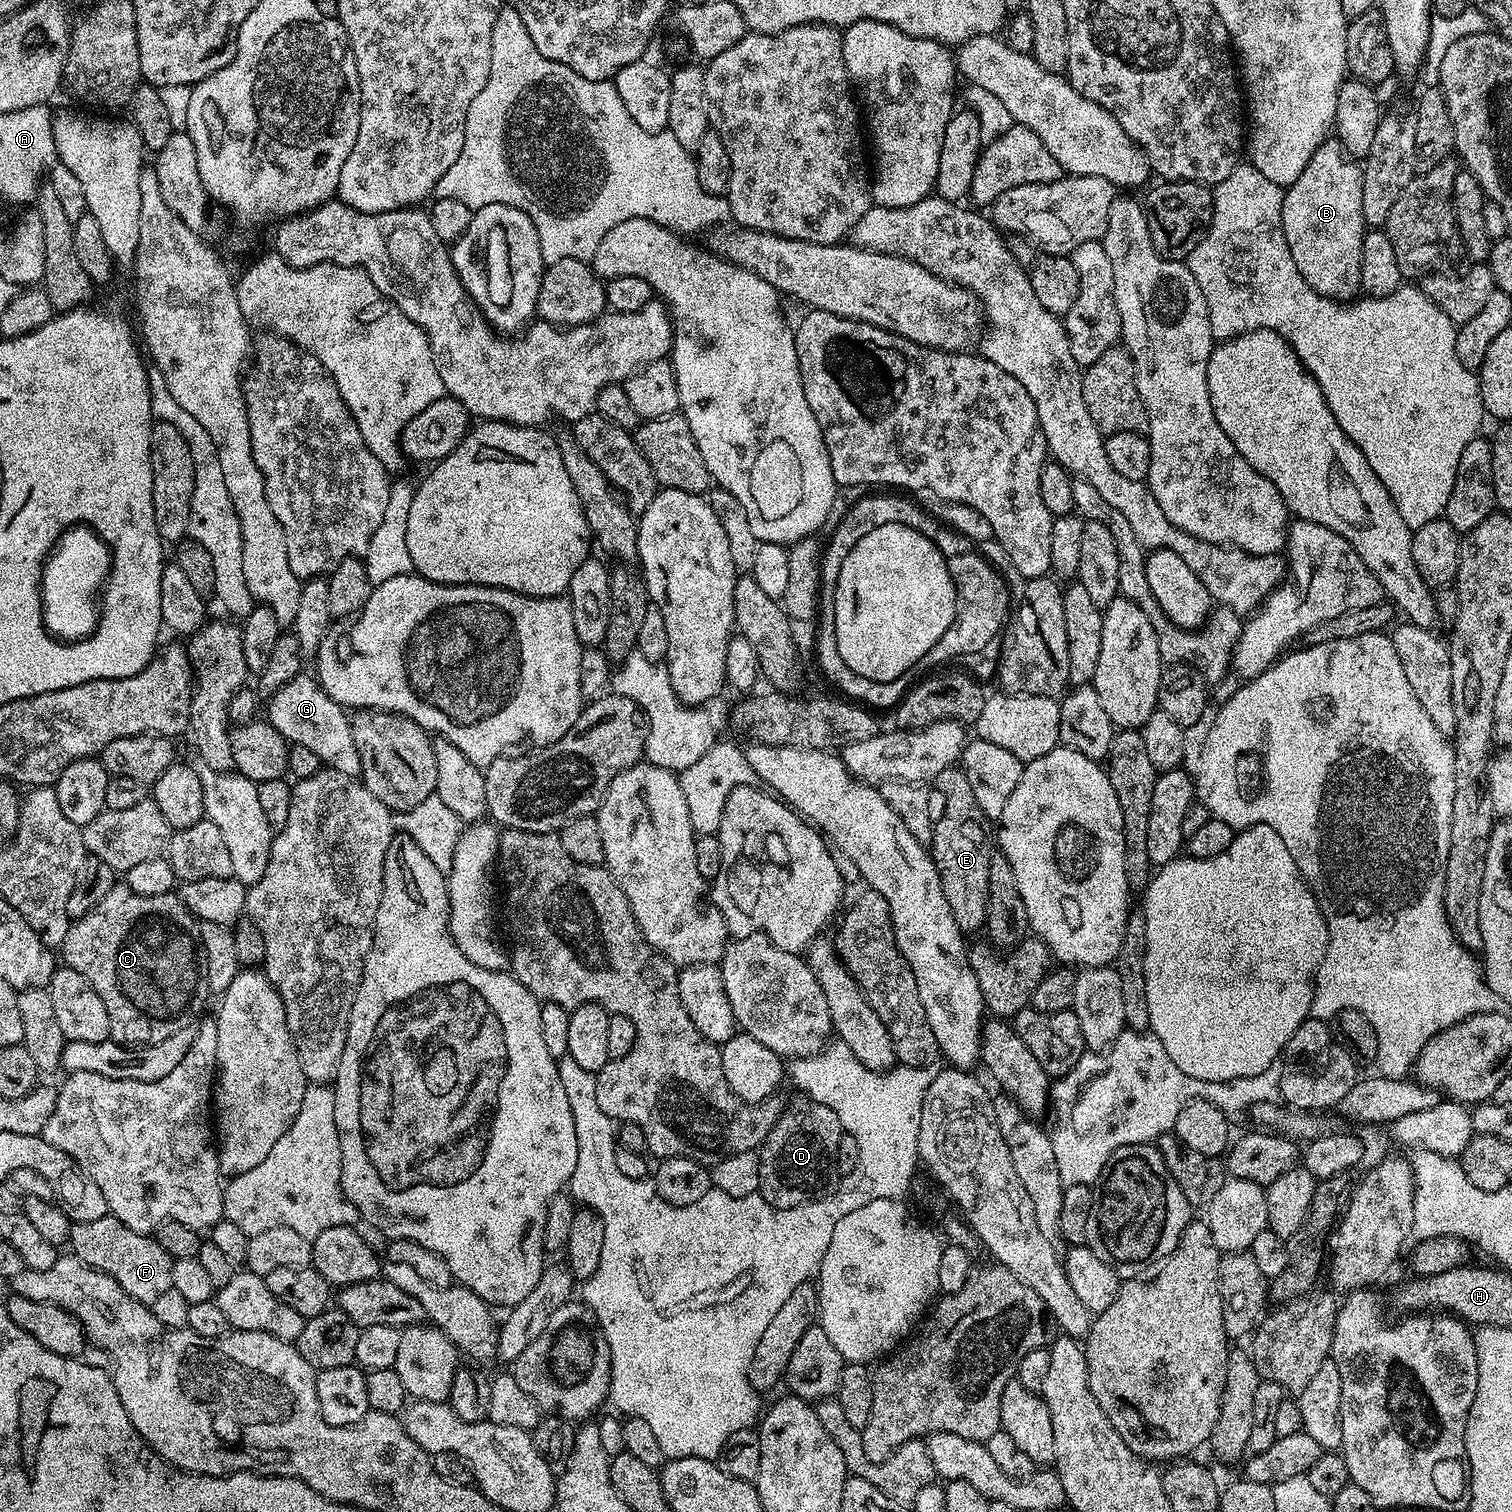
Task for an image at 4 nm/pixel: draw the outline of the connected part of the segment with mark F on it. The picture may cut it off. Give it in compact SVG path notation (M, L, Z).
M109 1214L94 1218L94 1222L75 1221L68 1244L71 1255L114 1278L114 1282L138 1302L151 1306L165 1290L172 1288L172 1256L158 1246L155 1235L130 1230L117 1216Z

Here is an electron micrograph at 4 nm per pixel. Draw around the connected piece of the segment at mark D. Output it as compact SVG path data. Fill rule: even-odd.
M797 1095L792 1105L785 1107L780 1113L778 1122L764 1139L758 1149L760 1158L760 1190L759 1195L770 1207L793 1208L811 1200L823 1199L833 1191L838 1175L834 1170L836 1157L841 1155L838 1142L842 1129L838 1122L838 1114L830 1110L830 1106L822 1106L822 1102L814 1102L808 1095Z

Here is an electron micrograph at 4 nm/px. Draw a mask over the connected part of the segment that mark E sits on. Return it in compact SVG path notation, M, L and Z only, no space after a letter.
M953 766L942 770L934 781L934 787L944 795L944 809L939 809L932 825L930 851L932 860L942 882L942 894L950 902L954 922L961 932L971 934L988 923L988 895L990 894L990 862L994 855L994 844L988 841L990 821L982 814L982 806L974 799L970 781L964 769Z

